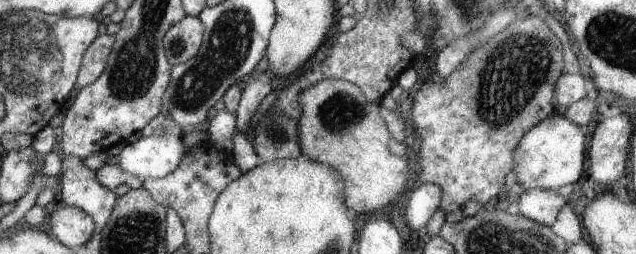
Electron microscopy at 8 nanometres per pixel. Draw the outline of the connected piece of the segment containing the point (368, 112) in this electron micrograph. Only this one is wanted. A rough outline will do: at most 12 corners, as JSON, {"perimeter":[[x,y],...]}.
{"perimeter":[[342,80],[300,94],[302,156],[344,180],[352,218],[402,194],[380,104]]}

